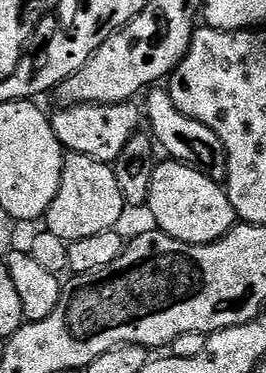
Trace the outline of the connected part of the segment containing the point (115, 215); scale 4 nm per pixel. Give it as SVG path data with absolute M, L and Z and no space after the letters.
M67 152L63 158L57 198L53 198L45 217L46 231L57 234L57 238L68 242L77 238L89 238L93 234L105 234L116 227L115 223L122 218L123 211L123 195L121 186L117 186L114 167L85 154Z

